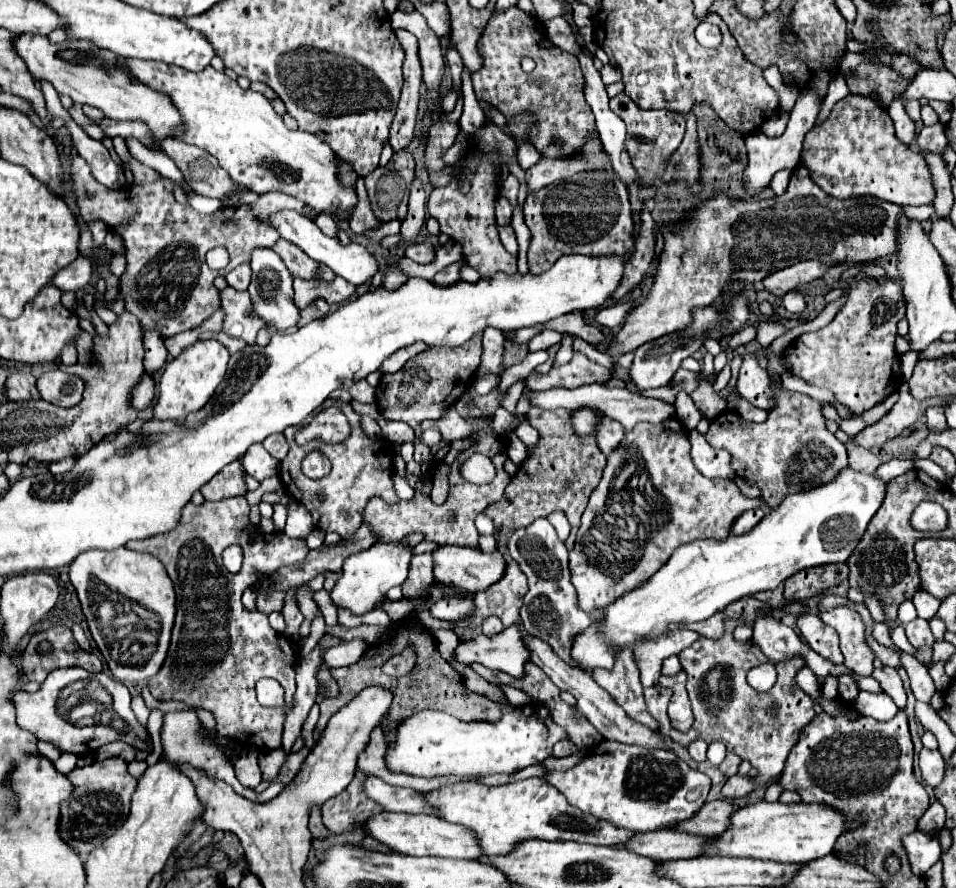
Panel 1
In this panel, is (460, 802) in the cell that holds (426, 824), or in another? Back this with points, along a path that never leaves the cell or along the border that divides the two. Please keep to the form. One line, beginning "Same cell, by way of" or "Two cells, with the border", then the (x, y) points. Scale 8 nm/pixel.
Two cells, with the border (437, 815), (450, 823), (463, 825), (474, 833), (483, 854)

